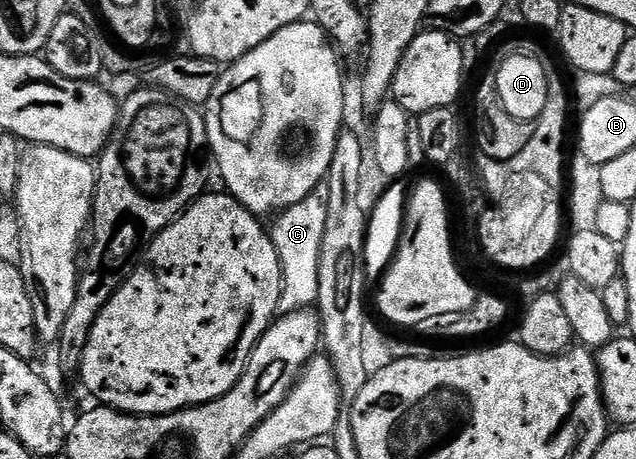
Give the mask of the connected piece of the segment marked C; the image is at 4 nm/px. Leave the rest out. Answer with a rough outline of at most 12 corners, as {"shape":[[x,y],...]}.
{"shape":[[321,184],[272,218],[278,314],[316,306],[327,227]]}

